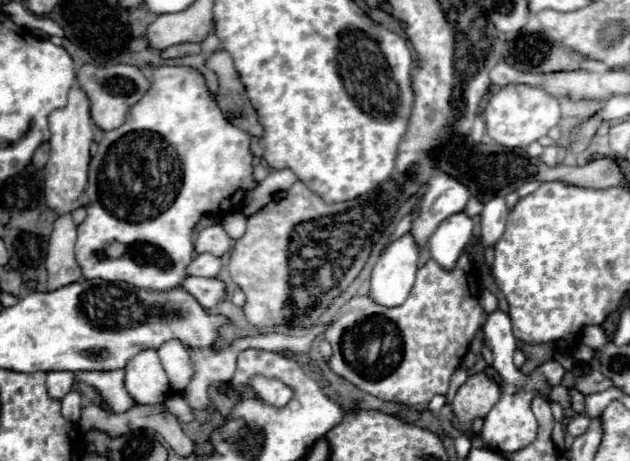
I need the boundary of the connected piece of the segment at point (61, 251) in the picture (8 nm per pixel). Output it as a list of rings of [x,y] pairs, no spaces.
[[[61,215],[55,221],[49,251],[47,251],[47,291],[55,291],[69,283],[81,279],[81,269],[75,261],[75,239],[77,227],[71,221],[71,215]]]

